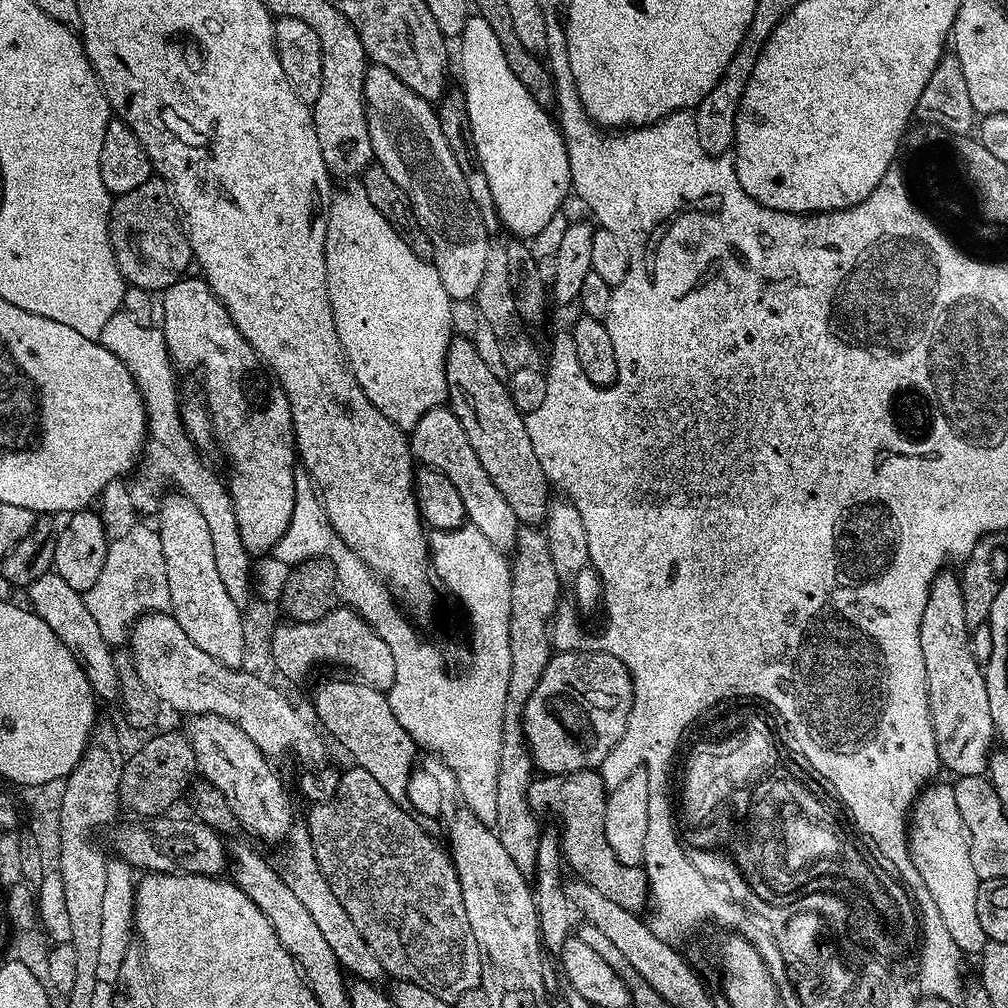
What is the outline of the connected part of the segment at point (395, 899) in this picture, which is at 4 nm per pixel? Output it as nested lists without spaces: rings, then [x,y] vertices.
[[[348,766],[348,769],[344,768],[341,771],[338,788],[334,791],[332,798],[328,801],[313,803],[308,809],[310,810],[308,820],[306,819],[306,827],[312,839],[318,866],[322,870],[326,882],[330,882],[330,890],[334,890],[334,898],[338,898],[338,902],[342,902],[346,914],[350,914],[350,919],[354,921],[358,934],[362,934],[362,938],[366,938],[366,946],[370,946],[370,950],[374,950],[374,958],[378,958],[378,962],[382,962],[385,973],[396,980],[405,980],[414,986],[422,986],[422,990],[430,990],[430,994],[438,994],[438,998],[453,1002],[459,1000],[462,994],[466,994],[466,990],[479,988],[480,951],[478,942],[474,942],[474,930],[470,930],[470,918],[466,918],[466,906],[462,902],[462,886],[458,882],[456,868],[452,864],[451,855],[445,851],[442,844],[442,849],[440,849],[439,842],[426,829],[420,828],[419,822],[411,816],[413,813],[407,807],[396,804],[390,798],[390,794],[386,794],[386,790],[382,790],[382,786],[378,786],[378,781],[367,770],[355,766]]]

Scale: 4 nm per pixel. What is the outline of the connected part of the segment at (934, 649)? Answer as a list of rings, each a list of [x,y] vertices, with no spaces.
[[[942,570],[932,579],[926,610],[922,610],[920,641],[922,642],[922,662],[926,662],[926,686],[930,718],[934,726],[934,742],[938,746],[938,756],[945,769],[961,776],[982,776],[988,771],[988,757],[993,751],[996,723],[990,714],[990,698],[986,694],[984,669],[974,658],[970,633],[966,626],[966,606],[962,602],[960,577],[955,571]]]

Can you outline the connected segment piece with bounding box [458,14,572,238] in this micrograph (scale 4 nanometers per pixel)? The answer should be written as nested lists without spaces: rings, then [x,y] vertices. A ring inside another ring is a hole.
[[[469,15],[464,33],[458,37],[460,44],[460,72],[464,75],[462,91],[466,98],[466,110],[470,122],[472,147],[482,170],[488,179],[490,194],[494,194],[496,215],[501,225],[512,231],[516,238],[530,238],[554,218],[556,212],[565,206],[564,199],[570,196],[572,179],[570,178],[570,162],[568,151],[564,145],[564,135],[549,109],[543,108],[538,101],[514,78],[514,70],[506,66],[506,54],[502,54],[502,46],[494,35],[494,30],[486,26],[486,22],[478,15]]]

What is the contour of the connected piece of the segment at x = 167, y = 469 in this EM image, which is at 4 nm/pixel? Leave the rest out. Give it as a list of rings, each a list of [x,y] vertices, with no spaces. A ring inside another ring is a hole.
[[[121,310],[114,314],[114,318],[110,318],[110,322],[106,322],[106,326],[102,326],[102,334],[98,339],[102,346],[106,346],[106,350],[110,350],[110,354],[124,363],[126,370],[130,370],[132,380],[140,391],[144,413],[148,419],[148,434],[142,456],[145,461],[148,459],[149,470],[168,476],[171,487],[190,498],[202,518],[206,518],[210,542],[214,544],[214,566],[218,566],[222,583],[233,599],[243,601],[243,596],[250,592],[250,554],[242,546],[232,495],[228,492],[225,481],[221,477],[219,480],[204,465],[204,460],[200,457],[203,456],[201,449],[196,447],[184,428],[180,417],[182,398],[176,394],[177,369],[168,352],[163,331],[159,327],[138,322]]]

